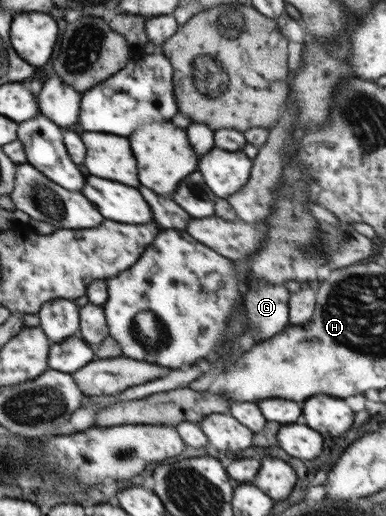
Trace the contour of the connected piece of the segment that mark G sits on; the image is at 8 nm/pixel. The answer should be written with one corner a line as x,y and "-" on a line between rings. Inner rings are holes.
255,281
244,296
244,308
246,308
246,320
248,320
248,328
251,328
247,335
253,338
255,343
265,341
267,338
277,335
288,327
289,313
288,302
290,292
285,285
274,285
267,281

